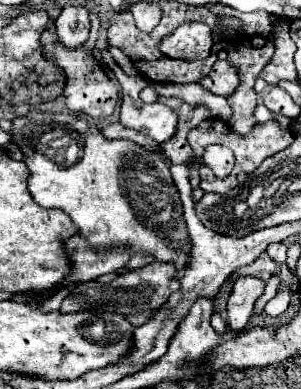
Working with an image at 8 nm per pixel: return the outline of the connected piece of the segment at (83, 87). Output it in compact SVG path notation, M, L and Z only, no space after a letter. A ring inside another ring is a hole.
M50 18L46 24L46 30L40 36L40 46L42 54L50 58L58 68L64 70L66 74L66 86L64 86L64 98L66 98L66 108L70 112L78 114L88 114L92 118L106 118L114 112L118 100L120 100L120 86L116 80L110 80L102 68L102 64L94 58L92 52L84 50L82 46L78 48L66 48L58 34L56 34L56 20Z

